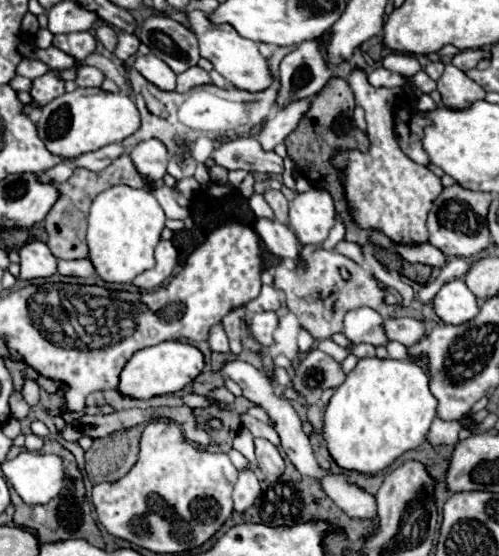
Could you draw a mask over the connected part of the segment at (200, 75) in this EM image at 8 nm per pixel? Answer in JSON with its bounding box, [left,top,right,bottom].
[175,66,211,92]

